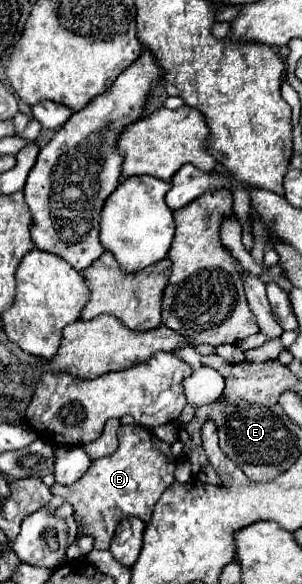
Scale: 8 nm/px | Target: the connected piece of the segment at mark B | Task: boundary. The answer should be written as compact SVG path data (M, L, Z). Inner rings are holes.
M122 425L118 429L118 441L120 447L108 457L92 461L88 473L74 485L54 483L50 487L52 495L64 497L72 505L74 515L82 519L84 533L94 537L94 549L110 547L114 529L122 519L140 517L142 521L148 521L154 503L160 499L164 489L174 483L176 459L166 441L160 441L140 425Z

